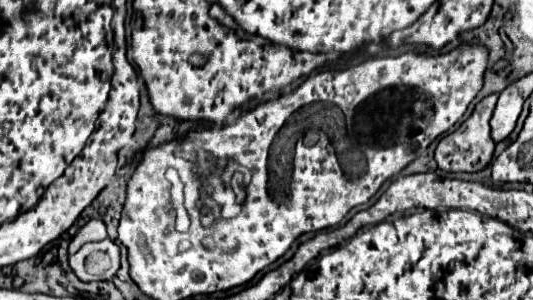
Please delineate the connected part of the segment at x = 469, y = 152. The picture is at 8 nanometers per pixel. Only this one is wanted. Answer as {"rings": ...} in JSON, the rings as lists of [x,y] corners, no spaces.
{"rings":[[[499,94],[485,96],[475,106],[473,114],[463,124],[459,124],[459,128],[455,132],[451,132],[449,136],[443,136],[439,140],[439,144],[435,148],[435,160],[437,160],[437,164],[439,164],[441,170],[445,170],[445,172],[477,172],[477,170],[481,170],[491,160],[495,142],[491,138],[489,120],[491,120],[491,114],[493,114],[497,98],[499,98]]]}

